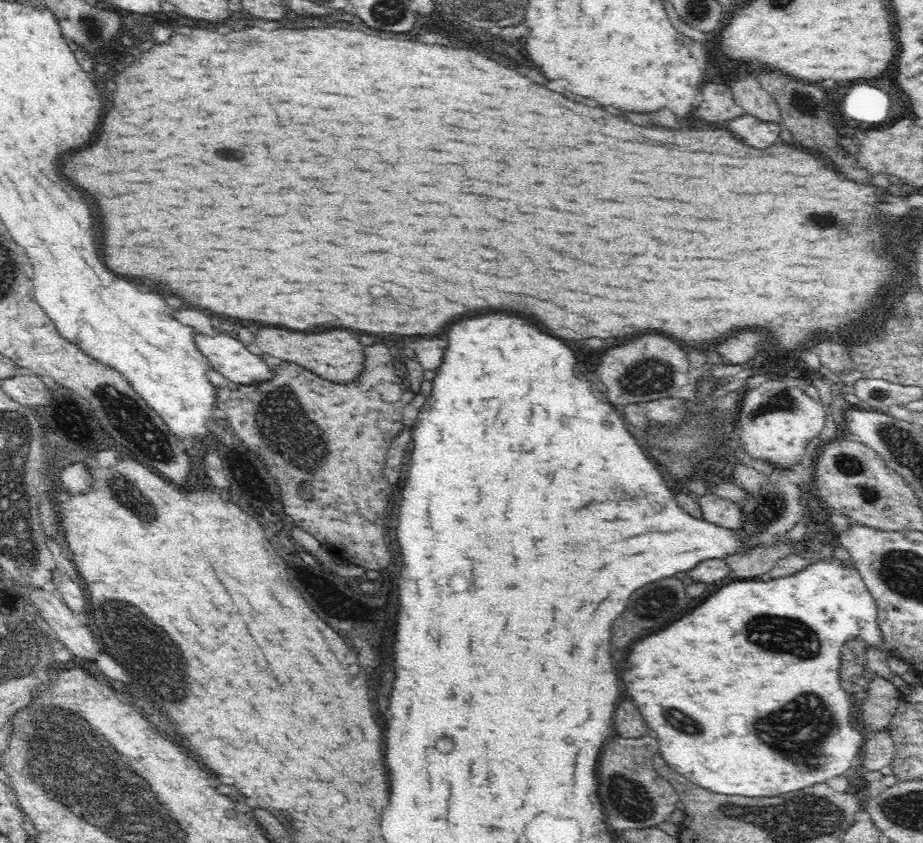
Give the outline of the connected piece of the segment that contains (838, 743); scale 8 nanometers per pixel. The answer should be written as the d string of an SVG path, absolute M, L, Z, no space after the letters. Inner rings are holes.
M824 556L814 560L810 566L804 567L796 574L786 575L784 578L774 578L772 582L736 581L724 586L720 592L710 596L700 608L696 608L690 616L674 622L670 628L666 628L654 636L642 638L640 642L632 644L630 656L622 666L622 678L624 678L624 688L636 700L644 720L658 734L662 758L666 761L666 765L670 765L670 768L674 769L674 772L704 789L721 795L748 796L748 798L786 796L791 792L810 788L818 783L825 783L826 780L844 774L846 770L850 770L854 758L860 752L860 746L864 744L858 730L854 730L854 726L850 722L852 720L850 700L840 688L840 656L842 648L851 641L862 641L867 647L888 652L882 630L879 627L878 606L872 598L872 593L863 584L858 569L847 561ZM666 714L678 714L674 724L672 724L672 718L666 718Z

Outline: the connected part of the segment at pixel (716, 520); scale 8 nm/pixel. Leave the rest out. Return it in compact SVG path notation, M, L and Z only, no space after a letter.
M705 494L698 500L698 504L704 512L706 522L728 528L728 530L740 528L742 514L740 514L740 508L736 506L736 504L739 504L738 502L732 502L712 494Z

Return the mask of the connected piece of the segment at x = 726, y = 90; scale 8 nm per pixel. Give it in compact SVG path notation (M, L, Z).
M707 83L701 87L700 92L704 96L704 102L702 106L698 106L696 114L712 124L720 124L747 114L742 107L738 106L734 99L734 91L727 84Z

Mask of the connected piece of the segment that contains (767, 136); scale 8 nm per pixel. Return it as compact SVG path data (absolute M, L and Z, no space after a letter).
M752 115L734 120L728 126L730 126L730 132L734 134L734 138L738 138L744 144L758 148L758 150L776 146L776 142L780 140L780 126L771 122L766 124L763 120Z

